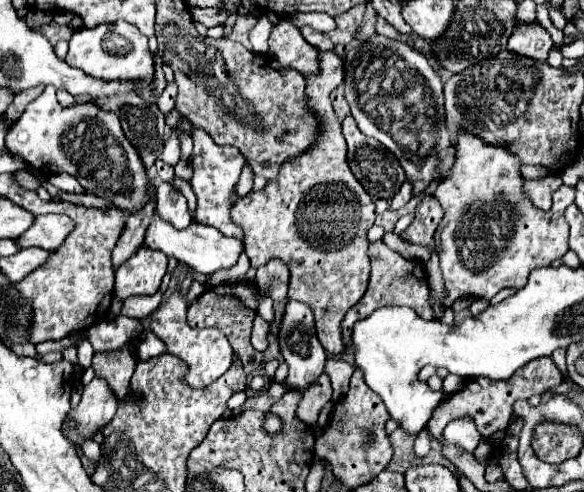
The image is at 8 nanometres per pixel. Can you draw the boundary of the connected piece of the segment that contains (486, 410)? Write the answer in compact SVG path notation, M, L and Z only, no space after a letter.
M550 357L534 359L534 363L526 363L526 367L522 367L522 371L518 371L518 375L512 375L506 381L492 381L492 379L486 379L486 377L474 377L472 381L468 379L468 383L462 391L450 395L448 399L444 399L436 407L436 411L434 411L434 415L428 423L428 429L430 429L432 437L438 441L442 437L444 427L452 419L468 415L468 417L474 419L478 431L484 437L490 437L494 431L508 427L508 421L512 417L512 407L518 399L530 399L534 395L542 395L548 389L556 389L560 383L562 383L562 373L558 371L558 367L554 365L554 361Z

